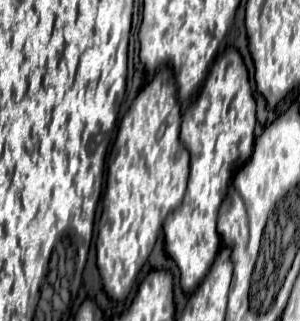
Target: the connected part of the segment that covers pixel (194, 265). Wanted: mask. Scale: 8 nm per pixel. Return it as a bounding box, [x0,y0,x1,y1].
[163,48,256,296]

